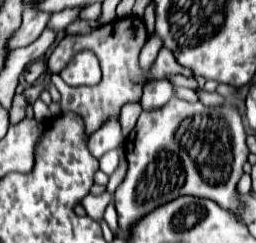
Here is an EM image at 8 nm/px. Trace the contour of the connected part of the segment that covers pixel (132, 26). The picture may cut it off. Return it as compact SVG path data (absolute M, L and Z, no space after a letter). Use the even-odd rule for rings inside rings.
M128 16L128 18L116 20L112 24L104 24L90 34L74 34L64 37L48 57L48 67L54 73L51 76L51 83L62 96L62 112L80 114L84 118L86 132L92 134L92 130L98 128L100 122L104 122L110 114L118 114L126 102L140 100L142 88L148 78L164 78L166 74L192 76L190 70L180 66L176 62L176 58L172 56L172 52L166 48L160 50L158 60L154 62L152 70L148 74L144 74L138 66L138 54L146 40L148 40L148 32L146 32L144 22L138 16ZM82 50L94 52L102 66L102 82L98 86L69 86L59 76L60 71L68 65L73 56Z

